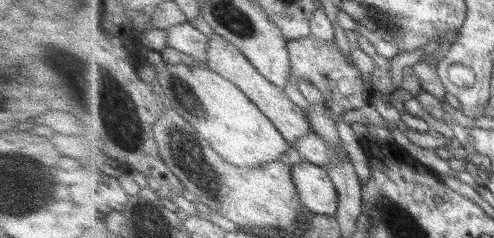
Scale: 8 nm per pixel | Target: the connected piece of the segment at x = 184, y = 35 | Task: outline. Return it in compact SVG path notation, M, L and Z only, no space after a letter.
M178 24L168 31L169 47L189 54L199 61L207 61L211 38L198 30L194 24Z

